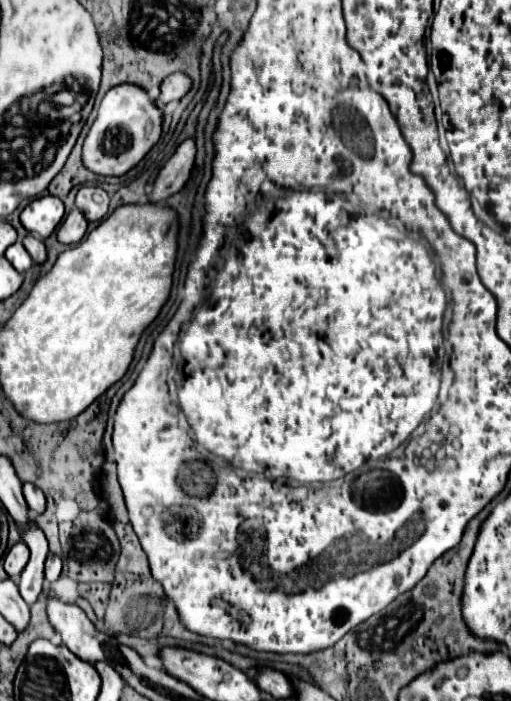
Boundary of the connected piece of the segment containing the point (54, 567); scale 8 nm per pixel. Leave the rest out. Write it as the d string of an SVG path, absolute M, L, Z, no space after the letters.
M50 552L48 558L46 558L46 580L56 582L60 572L62 572L62 558L58 554Z

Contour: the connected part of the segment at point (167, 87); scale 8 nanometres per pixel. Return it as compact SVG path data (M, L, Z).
M182 72L168 76L160 84L160 96L158 96L156 104L164 106L164 104L168 104L172 100L180 100L190 90L190 84L192 84L192 80L186 74L182 74Z

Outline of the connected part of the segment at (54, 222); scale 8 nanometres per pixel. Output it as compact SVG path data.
M42 196L22 210L20 222L30 234L40 236L44 240L54 232L62 216L64 216L64 204L54 196Z

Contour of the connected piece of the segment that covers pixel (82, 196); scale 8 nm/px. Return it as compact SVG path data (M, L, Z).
M82 186L76 196L76 206L84 212L86 220L102 220L108 212L110 198L98 186Z

